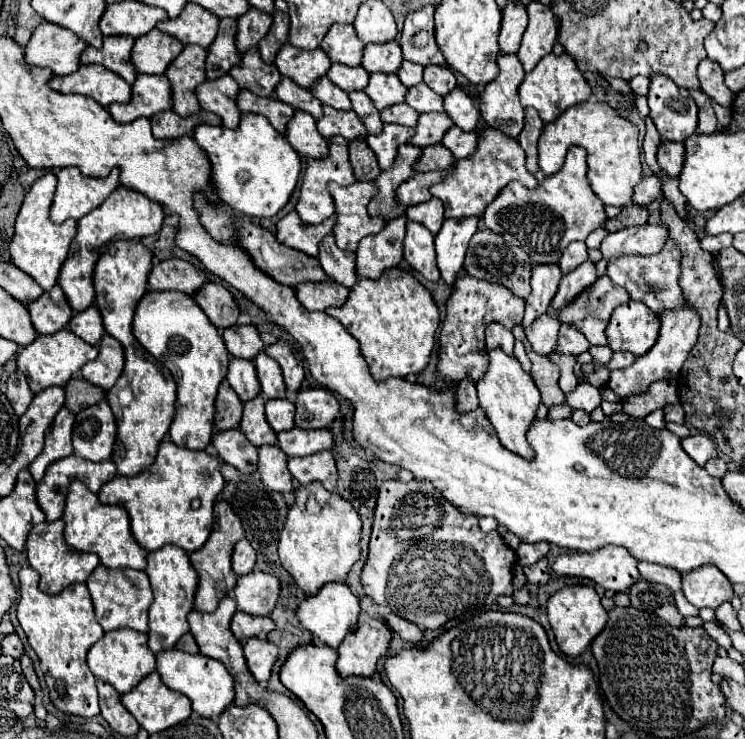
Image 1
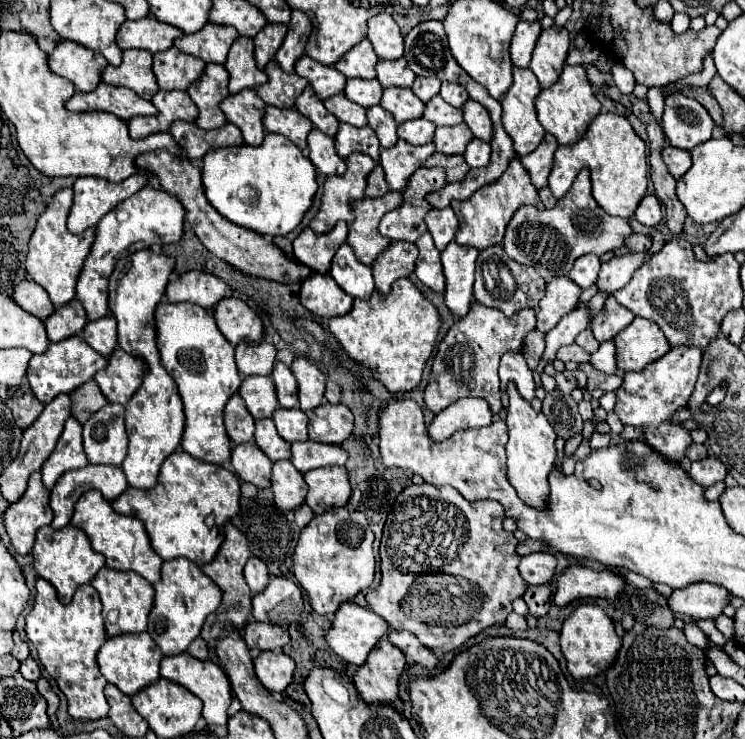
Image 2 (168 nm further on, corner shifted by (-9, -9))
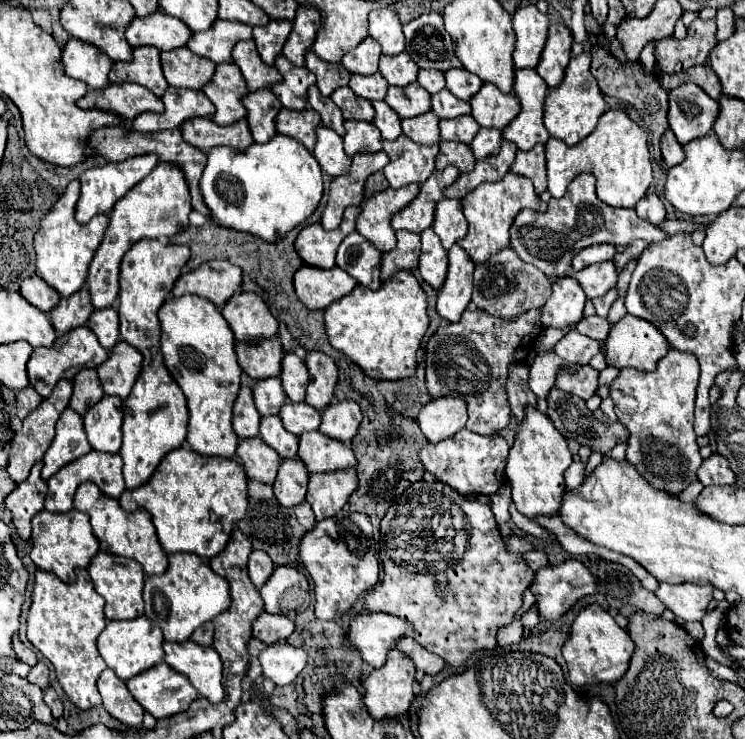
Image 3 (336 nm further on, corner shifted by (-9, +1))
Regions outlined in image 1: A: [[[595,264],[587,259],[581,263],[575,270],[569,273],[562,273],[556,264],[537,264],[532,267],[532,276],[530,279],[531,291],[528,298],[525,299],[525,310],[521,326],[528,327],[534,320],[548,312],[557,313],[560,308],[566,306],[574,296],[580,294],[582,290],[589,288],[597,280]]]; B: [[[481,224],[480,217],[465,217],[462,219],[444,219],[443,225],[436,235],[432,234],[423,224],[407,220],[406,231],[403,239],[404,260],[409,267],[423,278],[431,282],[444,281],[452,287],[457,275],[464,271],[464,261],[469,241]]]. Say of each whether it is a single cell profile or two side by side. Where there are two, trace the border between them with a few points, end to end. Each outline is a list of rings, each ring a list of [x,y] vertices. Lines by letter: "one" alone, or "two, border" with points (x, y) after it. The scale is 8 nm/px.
A: two, border (562, 273), (556, 294), (550, 301), (549, 306), (551, 309)
B: two, border (434, 235), (435, 263), (442, 280)

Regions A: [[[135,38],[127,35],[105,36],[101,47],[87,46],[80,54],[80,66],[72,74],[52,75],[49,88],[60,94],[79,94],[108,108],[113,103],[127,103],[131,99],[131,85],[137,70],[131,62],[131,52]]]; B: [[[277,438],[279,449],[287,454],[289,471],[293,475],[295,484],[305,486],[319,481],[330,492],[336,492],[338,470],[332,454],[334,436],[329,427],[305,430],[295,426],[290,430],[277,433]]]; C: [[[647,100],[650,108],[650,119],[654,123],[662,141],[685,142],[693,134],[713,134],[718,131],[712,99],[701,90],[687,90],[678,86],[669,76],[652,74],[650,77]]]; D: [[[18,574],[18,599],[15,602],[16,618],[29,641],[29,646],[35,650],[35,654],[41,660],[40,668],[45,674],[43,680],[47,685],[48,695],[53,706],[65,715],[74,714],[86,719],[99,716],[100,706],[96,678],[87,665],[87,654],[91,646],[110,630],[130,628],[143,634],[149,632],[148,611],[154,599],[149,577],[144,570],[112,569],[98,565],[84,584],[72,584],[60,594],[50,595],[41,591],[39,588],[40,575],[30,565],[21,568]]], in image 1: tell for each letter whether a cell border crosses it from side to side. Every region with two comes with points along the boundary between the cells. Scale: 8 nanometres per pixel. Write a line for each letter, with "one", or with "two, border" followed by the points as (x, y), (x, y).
A: two, border (80, 63), (100, 63), (120, 75), (130, 85)
B: two, border (331, 450), (321, 449), (308, 455), (291, 456), (288, 458)
C: two, border (690, 91), (690, 96), (697, 108), (696, 133)
D: two, border (85, 583), (90, 595), (95, 619), (104, 632)

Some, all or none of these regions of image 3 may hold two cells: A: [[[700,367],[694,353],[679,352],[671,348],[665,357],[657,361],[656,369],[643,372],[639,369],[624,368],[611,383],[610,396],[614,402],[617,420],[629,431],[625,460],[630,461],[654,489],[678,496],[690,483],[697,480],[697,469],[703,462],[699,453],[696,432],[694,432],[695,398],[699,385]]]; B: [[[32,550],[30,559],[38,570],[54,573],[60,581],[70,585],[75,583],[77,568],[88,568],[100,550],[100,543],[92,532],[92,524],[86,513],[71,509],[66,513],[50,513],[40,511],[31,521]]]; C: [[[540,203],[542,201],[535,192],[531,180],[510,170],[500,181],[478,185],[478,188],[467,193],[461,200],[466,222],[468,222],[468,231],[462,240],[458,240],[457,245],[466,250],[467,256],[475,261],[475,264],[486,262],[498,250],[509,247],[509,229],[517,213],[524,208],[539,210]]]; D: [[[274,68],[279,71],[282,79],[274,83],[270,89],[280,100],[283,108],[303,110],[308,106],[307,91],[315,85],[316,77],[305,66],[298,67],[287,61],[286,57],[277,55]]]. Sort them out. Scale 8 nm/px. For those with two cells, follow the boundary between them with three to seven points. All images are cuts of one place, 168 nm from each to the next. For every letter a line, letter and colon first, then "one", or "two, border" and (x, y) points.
A: one
B: one
C: one
D: one

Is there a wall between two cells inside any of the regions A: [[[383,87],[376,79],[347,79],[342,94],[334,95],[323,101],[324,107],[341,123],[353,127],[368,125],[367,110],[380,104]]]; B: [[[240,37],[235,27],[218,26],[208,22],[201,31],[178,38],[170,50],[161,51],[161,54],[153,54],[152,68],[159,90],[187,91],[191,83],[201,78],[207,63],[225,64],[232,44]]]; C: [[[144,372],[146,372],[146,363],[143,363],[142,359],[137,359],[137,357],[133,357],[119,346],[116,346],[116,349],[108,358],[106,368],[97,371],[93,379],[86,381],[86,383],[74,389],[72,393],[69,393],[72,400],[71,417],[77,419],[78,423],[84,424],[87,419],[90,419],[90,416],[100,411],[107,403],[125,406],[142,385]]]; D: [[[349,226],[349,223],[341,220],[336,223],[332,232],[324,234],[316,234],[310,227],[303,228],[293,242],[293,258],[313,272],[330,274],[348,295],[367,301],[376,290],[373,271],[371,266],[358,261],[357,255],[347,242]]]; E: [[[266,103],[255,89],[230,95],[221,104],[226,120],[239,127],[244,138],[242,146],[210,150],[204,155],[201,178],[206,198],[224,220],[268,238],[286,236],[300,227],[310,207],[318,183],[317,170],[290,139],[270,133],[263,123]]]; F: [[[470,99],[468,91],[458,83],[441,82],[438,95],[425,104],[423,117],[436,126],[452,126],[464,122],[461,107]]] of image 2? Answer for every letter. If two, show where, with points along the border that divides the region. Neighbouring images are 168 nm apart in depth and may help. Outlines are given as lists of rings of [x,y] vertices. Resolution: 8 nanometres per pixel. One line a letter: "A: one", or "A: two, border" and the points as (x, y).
A: two, border (343, 92), (351, 101), (367, 109)
B: two, border (174, 46), (183, 52), (200, 58), (206, 63)
C: two, border (92, 379), (100, 390), (109, 402)
D: two, border (346, 242), (333, 254), (329, 273)
E: two, border (268, 131), (263, 141), (257, 146), (245, 145)
F: two, border (438, 94), (447, 102), (460, 108)

